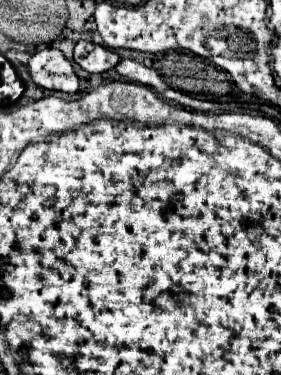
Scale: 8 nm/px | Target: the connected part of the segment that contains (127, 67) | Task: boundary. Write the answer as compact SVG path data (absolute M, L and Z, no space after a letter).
M120 60L120 64L116 64L116 72L120 76L124 76L130 82L138 82L138 84L146 84L158 90L158 84L154 84L154 76L152 70L134 62L134 60Z

